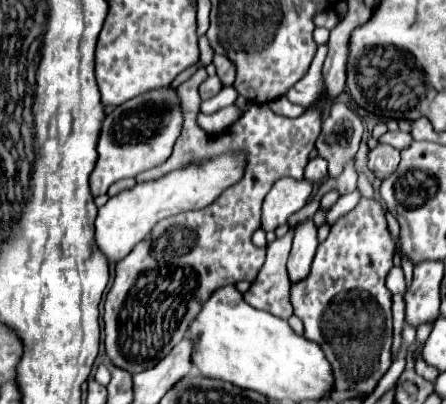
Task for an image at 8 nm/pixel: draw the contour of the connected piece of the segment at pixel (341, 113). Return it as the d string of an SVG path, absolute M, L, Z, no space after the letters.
M343 102L331 106L329 116L323 120L321 134L317 138L319 156L329 162L329 176L337 178L343 166L357 154L363 134L363 122L355 110Z

